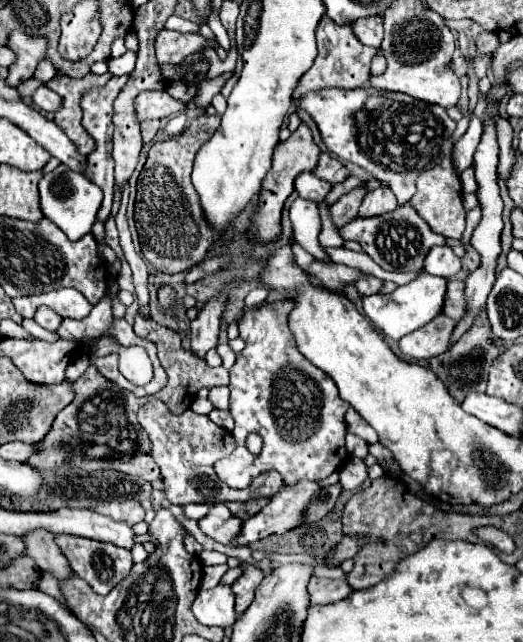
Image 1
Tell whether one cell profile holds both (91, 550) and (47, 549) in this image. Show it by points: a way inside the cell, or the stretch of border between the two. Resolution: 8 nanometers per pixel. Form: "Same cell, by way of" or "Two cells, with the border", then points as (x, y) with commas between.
Two cells, with the border (55, 536), (55, 542), (58, 544), (58, 547), (62, 550), (62, 553), (66, 556), (66, 559), (68, 560), (70, 567), (72, 568), (72, 572)

